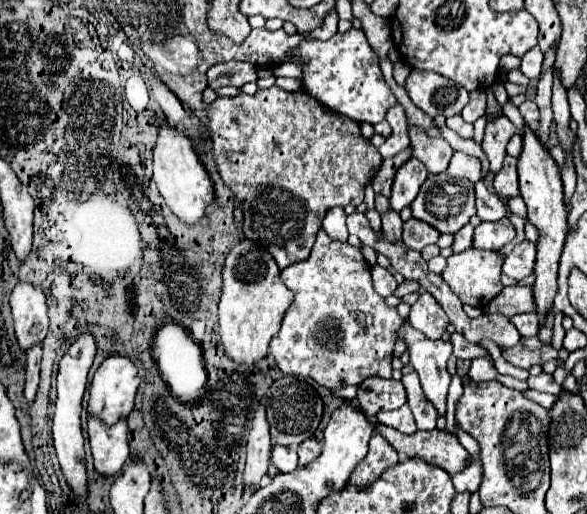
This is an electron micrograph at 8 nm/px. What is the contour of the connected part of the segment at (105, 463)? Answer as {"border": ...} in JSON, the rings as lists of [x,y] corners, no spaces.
{"border":[[[87,417],[87,423],[97,473],[103,477],[117,477],[129,457],[129,433],[125,419],[111,427],[103,425],[95,417]]]}

